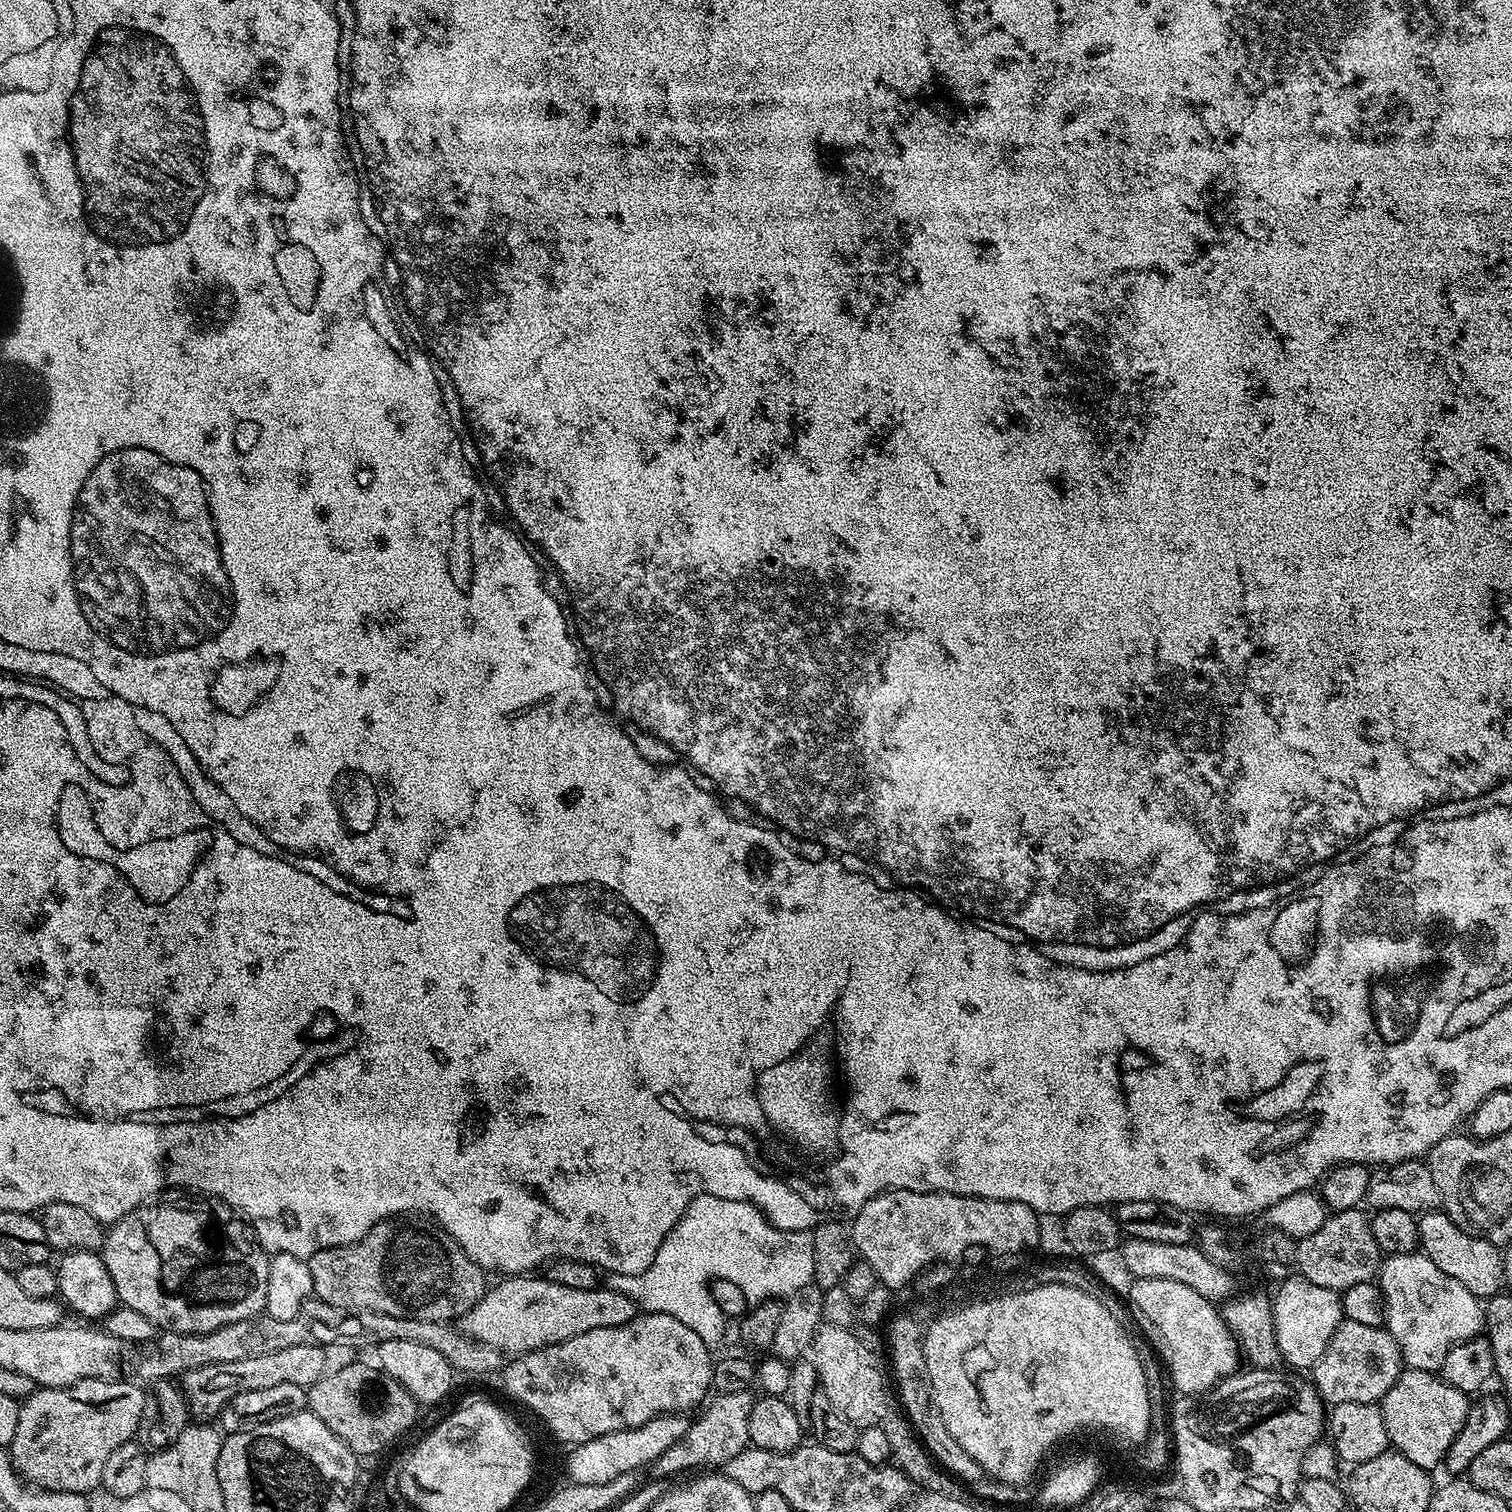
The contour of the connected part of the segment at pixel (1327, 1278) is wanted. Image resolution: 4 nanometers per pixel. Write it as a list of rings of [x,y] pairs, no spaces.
[[[1360,1208],[1332,1212],[1322,1227],[1314,1230],[1306,1238],[1296,1242],[1295,1267],[1299,1275],[1306,1277],[1314,1286],[1326,1286],[1343,1294],[1358,1282],[1375,1281],[1382,1263],[1382,1253],[1378,1242],[1374,1242],[1372,1221],[1363,1216]]]

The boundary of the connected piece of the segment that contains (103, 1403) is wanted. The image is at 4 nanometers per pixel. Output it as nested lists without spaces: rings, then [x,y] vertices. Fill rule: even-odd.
[[[124,1379],[80,1380],[65,1388],[37,1387],[20,1405],[18,1431],[10,1446],[16,1473],[37,1488],[55,1492],[88,1494],[91,1488],[99,1489],[106,1458],[122,1442],[135,1437],[142,1418],[144,1388]]]

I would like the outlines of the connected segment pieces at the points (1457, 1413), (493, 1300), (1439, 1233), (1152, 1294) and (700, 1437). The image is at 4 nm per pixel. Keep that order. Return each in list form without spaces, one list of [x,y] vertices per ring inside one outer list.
[[[1405,1367],[1394,1386],[1386,1390],[1379,1405],[1386,1422],[1389,1445],[1410,1458],[1414,1466],[1435,1470],[1443,1465],[1454,1438],[1458,1438],[1458,1430],[1462,1430],[1466,1422],[1470,1396],[1469,1393],[1450,1386],[1435,1372]]]
[[[521,1274],[518,1276],[510,1276],[501,1279],[501,1284],[497,1286],[489,1287],[488,1291],[485,1292],[484,1296],[477,1302],[477,1304],[468,1311],[465,1316],[461,1316],[458,1321],[458,1327],[464,1335],[469,1336],[472,1340],[482,1342],[486,1346],[491,1348],[500,1349],[501,1353],[504,1354],[523,1354],[526,1352],[533,1352],[539,1348],[545,1348],[546,1346],[554,1346],[558,1342],[566,1342],[570,1338],[578,1338],[578,1334],[586,1334],[590,1330],[598,1330],[599,1328],[605,1328],[606,1326],[622,1326],[626,1322],[630,1322],[638,1314],[638,1309],[630,1298],[626,1298],[626,1294],[618,1294],[618,1290],[607,1286],[597,1286],[590,1290],[574,1290],[570,1286],[558,1286],[558,1282],[550,1282],[547,1278],[541,1278],[536,1274]]]
[[[1443,1210],[1423,1213],[1417,1219],[1416,1225],[1420,1239],[1419,1251],[1426,1258],[1430,1258],[1430,1262],[1434,1262],[1434,1266],[1438,1266],[1442,1274],[1450,1274],[1450,1278],[1462,1282],[1462,1286],[1466,1286],[1466,1290],[1470,1290],[1470,1294],[1475,1296],[1491,1298],[1501,1295],[1504,1275],[1502,1251],[1497,1245],[1462,1230]]]
[[[1170,1278],[1133,1279],[1131,1283],[1127,1299],[1156,1331],[1168,1363],[1168,1376],[1177,1393],[1194,1396],[1197,1392],[1207,1392],[1241,1367],[1242,1353],[1236,1335],[1228,1329],[1213,1301],[1202,1298],[1202,1294],[1190,1290],[1190,1286],[1182,1286],[1182,1282],[1170,1282]]]
[[[747,1391],[719,1394],[715,1397],[716,1400],[709,1399],[703,1409],[705,1412],[689,1423],[686,1434],[682,1434],[682,1438],[678,1438],[678,1442],[674,1442],[656,1459],[655,1464],[651,1465],[651,1475],[656,1478],[669,1478],[668,1476],[676,1476],[679,1472],[716,1470],[730,1462],[734,1454],[742,1454],[742,1450],[750,1444],[750,1410],[754,1403],[752,1395],[751,1391]]]

